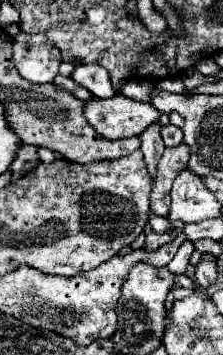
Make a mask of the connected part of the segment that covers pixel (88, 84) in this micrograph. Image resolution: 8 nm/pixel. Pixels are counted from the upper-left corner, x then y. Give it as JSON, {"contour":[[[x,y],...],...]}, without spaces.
{"contour":[[[81,64],[81,66],[75,68],[71,78],[77,80],[77,84],[87,88],[97,98],[111,98],[111,96],[117,94],[111,80],[109,80],[109,72],[105,68],[101,68],[101,66]]]}

